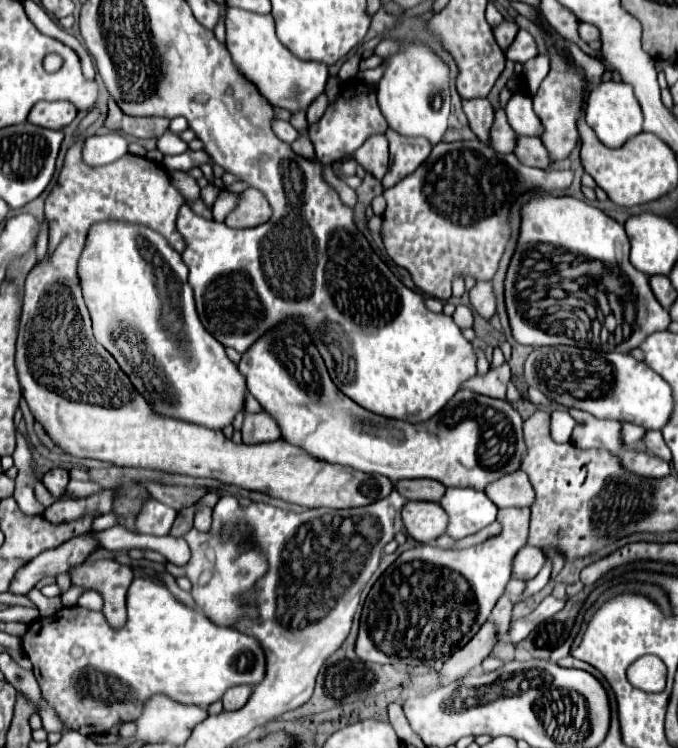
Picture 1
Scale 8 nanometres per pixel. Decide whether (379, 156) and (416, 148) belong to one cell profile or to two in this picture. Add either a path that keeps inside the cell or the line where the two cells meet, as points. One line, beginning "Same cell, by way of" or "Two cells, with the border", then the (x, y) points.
Two cells, with the border (380, 180), (387, 174), (388, 168), (390, 167), (389, 146), (385, 134)

